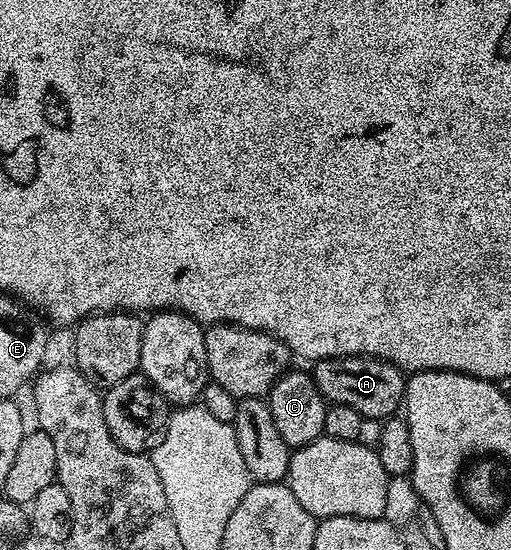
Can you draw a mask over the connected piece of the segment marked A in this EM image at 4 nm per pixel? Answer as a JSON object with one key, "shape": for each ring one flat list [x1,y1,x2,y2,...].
{"shape":[[342,354,333,360,318,360,312,365,311,375,315,386,329,404,351,406,362,418,386,421,398,415,405,399,406,373,396,364,376,360,374,356]]}

